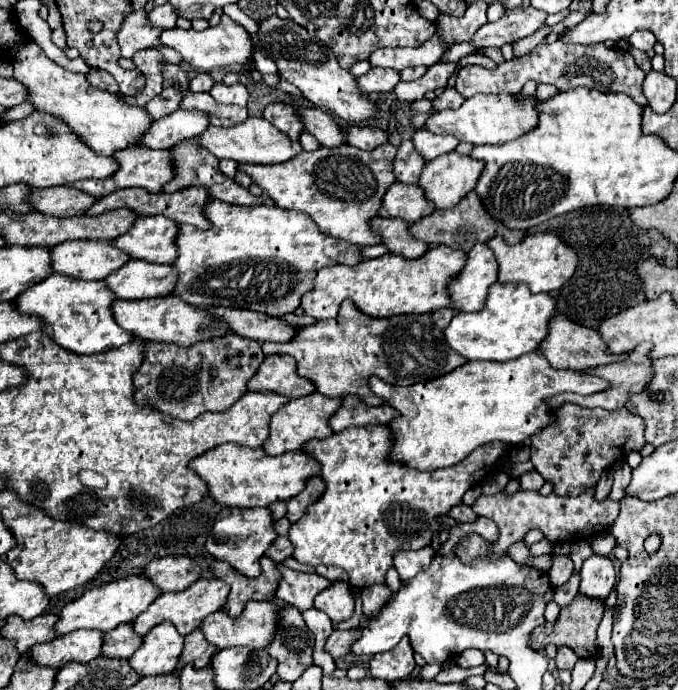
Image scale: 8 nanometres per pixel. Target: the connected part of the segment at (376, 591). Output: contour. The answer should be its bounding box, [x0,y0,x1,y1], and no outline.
[361,586,391,616]

